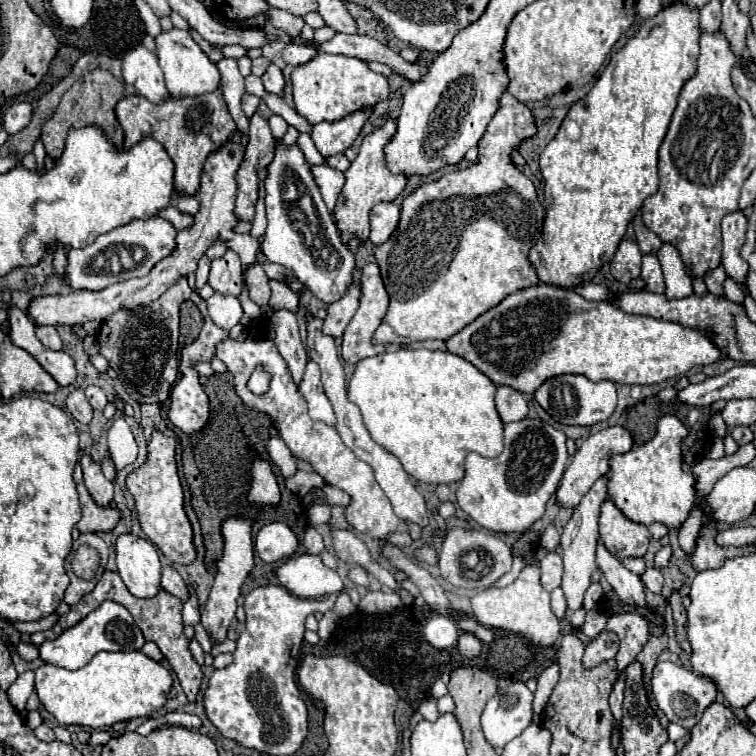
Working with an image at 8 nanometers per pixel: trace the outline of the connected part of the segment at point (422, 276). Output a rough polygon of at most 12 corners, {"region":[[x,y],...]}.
{"region":[[505,92],[477,164],[403,200],[375,258],[375,342],[447,340],[539,284],[545,210],[509,160]]}

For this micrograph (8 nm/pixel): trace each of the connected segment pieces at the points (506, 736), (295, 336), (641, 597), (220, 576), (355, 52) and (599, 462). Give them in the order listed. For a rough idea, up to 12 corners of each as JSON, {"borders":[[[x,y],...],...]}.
{"borders":[[[511,682],[483,710],[485,740],[503,750],[531,724],[533,694]],[[275,312],[275,346],[295,384],[307,354],[293,312]],[[597,540],[597,568],[615,594],[645,606],[643,582]],[[251,518],[221,524],[217,562],[201,624],[213,644],[235,618],[241,586],[255,566]],[[335,34],[317,44],[293,36],[291,44],[317,46],[319,52],[377,60],[411,82],[425,66],[405,62],[385,44],[361,34]],[[631,432],[591,434],[561,478],[557,502],[575,508],[607,474],[609,456],[629,452]]]}

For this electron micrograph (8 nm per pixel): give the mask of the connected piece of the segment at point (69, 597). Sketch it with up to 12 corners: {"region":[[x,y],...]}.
{"region":[[71,572],[67,574],[71,578],[65,590],[63,602],[77,604],[87,592],[95,588],[93,580],[81,580]]}

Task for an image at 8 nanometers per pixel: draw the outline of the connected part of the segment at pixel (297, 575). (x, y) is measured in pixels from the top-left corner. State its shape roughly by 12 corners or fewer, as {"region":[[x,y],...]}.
{"region":[[319,556],[287,558],[277,578],[291,594],[339,594],[343,580]]}

